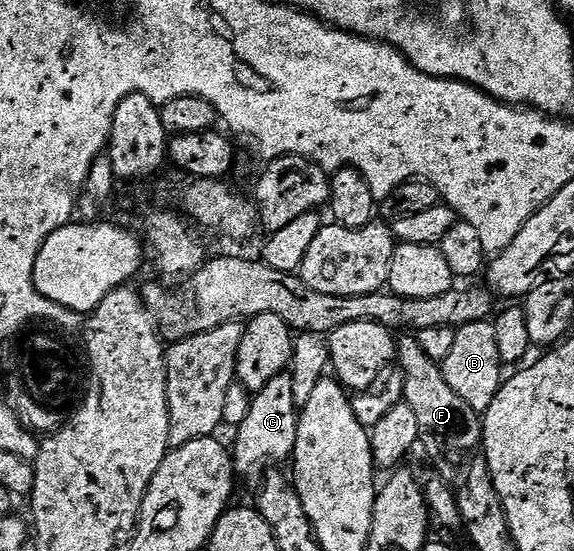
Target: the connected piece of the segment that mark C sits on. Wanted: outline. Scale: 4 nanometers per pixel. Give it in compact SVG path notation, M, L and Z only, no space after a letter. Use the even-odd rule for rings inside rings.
M288 372L274 376L266 388L252 394L252 404L250 412L246 412L246 420L242 420L242 424L234 430L234 469L241 479L259 479L265 468L279 467L291 459L296 450L301 409L302 406L295 402L294 380Z

